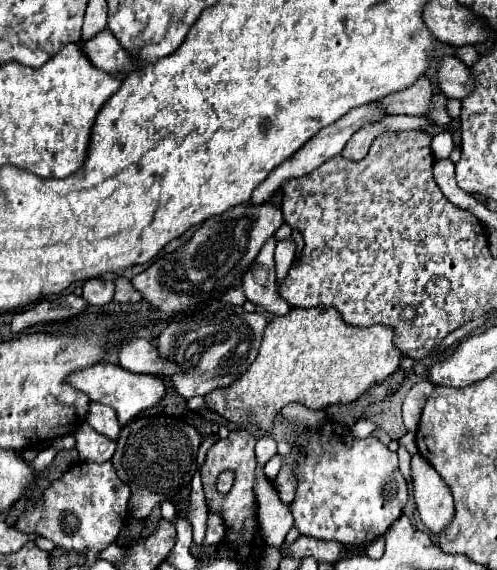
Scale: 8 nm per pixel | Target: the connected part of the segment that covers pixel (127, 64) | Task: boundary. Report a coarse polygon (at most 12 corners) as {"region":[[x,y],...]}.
{"region":[[109,30],[79,46],[99,70],[133,68],[131,56]]}

